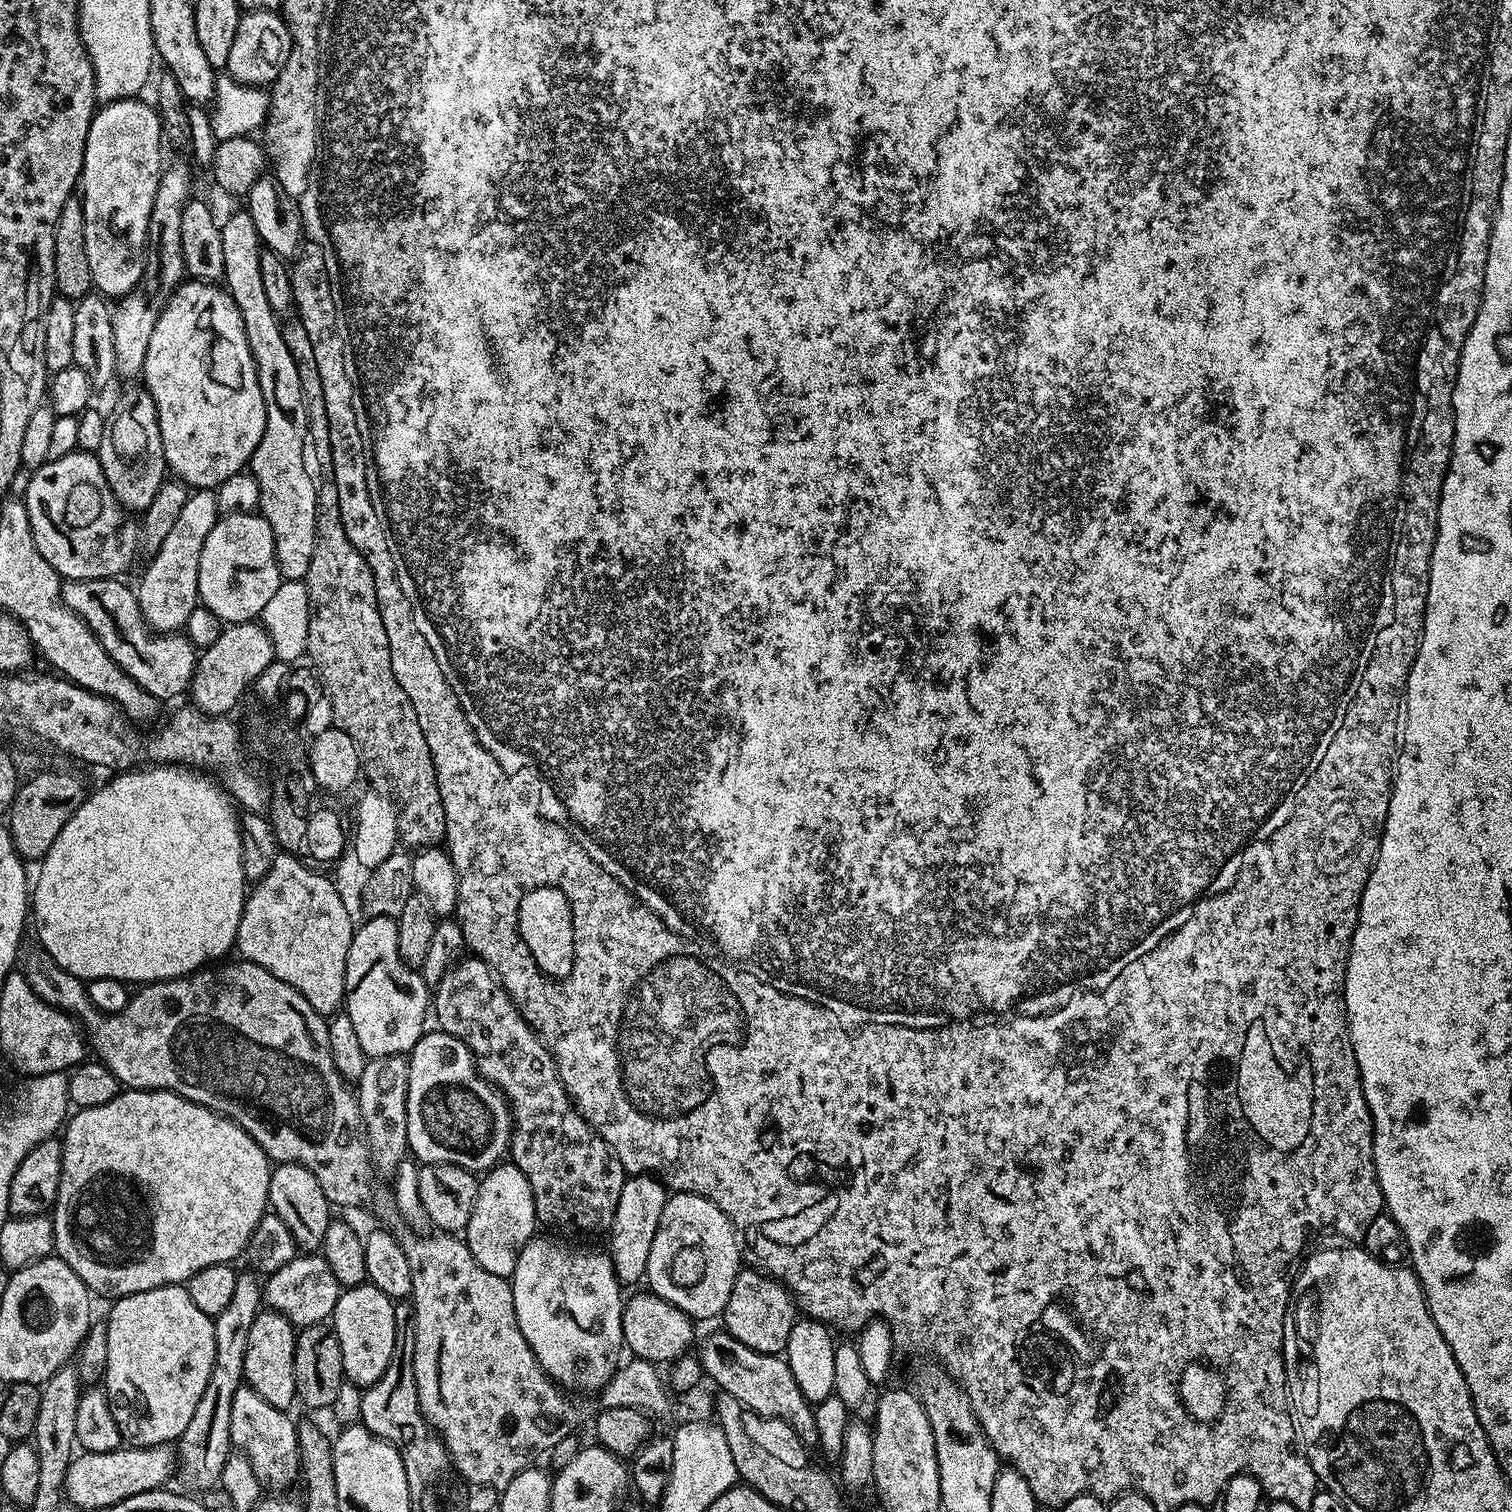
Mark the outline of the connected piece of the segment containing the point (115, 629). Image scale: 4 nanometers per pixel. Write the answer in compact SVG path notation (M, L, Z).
M120 578L111 580L64 580L60 593L70 610L78 614L90 626L90 630L102 642L106 654L138 686L142 686L154 698L168 702L175 696L189 691L196 669L198 650L183 634L156 634L150 631L140 609L135 591L124 585Z

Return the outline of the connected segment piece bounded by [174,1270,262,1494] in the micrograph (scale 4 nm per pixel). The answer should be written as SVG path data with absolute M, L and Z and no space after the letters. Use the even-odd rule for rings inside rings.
M241 1271L237 1275L234 1294L230 1297L226 1310L222 1310L222 1314L213 1319L214 1370L210 1370L210 1382L206 1382L206 1390L202 1390L202 1398L198 1398L198 1410L194 1410L190 1426L186 1426L178 1441L178 1467L174 1476L177 1481L180 1479L179 1487L192 1494L200 1494L196 1492L219 1481L222 1466L233 1451L230 1438L230 1405L234 1402L234 1390L242 1386L244 1379L246 1342L250 1342L250 1326L254 1326L256 1313L262 1308L261 1277L255 1271L247 1271Z

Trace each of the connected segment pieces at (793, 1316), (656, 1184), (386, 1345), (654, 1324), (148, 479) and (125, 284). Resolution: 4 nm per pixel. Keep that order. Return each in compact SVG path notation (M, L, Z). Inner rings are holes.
M751 1266L741 1267L722 1313L723 1331L742 1342L742 1346L750 1346L750 1350L775 1356L787 1349L790 1330L797 1319L798 1309L779 1280L773 1280Z
M644 1173L625 1179L622 1194L618 1198L614 1222L608 1231L608 1238L610 1238L608 1253L621 1285L628 1286L645 1277L652 1242L658 1230L667 1197L668 1190L655 1175Z
M367 1282L345 1288L340 1293L330 1317L330 1327L342 1346L342 1370L347 1383L356 1384L362 1390L374 1386L386 1366L390 1366L390 1354L394 1354L394 1314L396 1304L378 1286Z
M644 1290L637 1296L628 1296L624 1302L624 1313L622 1314L622 1334L624 1335L624 1348L632 1351L631 1355L638 1360L648 1360L657 1366L664 1366L664 1363L675 1362L689 1351L692 1344L692 1326L694 1320L678 1306L672 1305L663 1298L655 1296L651 1291Z
M132 382L129 388L124 388L120 392L120 397L116 400L116 405L112 408L111 414L107 417L104 437L98 451L100 465L106 474L106 482L114 494L114 498L129 513L143 514L148 509L150 502L158 494L162 482L166 478L166 465L164 463L164 447L162 446L162 434L158 426L158 400L149 389L143 388L142 385Z
M143 98L111 101L97 107L92 114L90 130L86 134L84 171L79 183L84 184L84 217L86 218L86 258L90 261L92 283L105 297L119 298L131 292L144 273L144 257L148 242L150 206L154 206L154 194L162 171L160 144L162 145L162 121L160 113Z

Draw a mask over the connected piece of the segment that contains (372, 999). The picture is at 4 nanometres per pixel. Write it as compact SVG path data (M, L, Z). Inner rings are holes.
M374 916L365 919L352 933L352 941L350 942L350 954L346 954L346 1011L350 1022L354 1022L354 1030L358 1034L358 1042L362 1046L362 1050L369 1058L373 1056L404 1056L411 1052L414 1045L420 1041L420 1037L424 1035L423 1019L426 1012L430 1008L430 987L420 975L419 971L411 968L402 958L402 954L398 950L398 926L395 919L391 916Z

